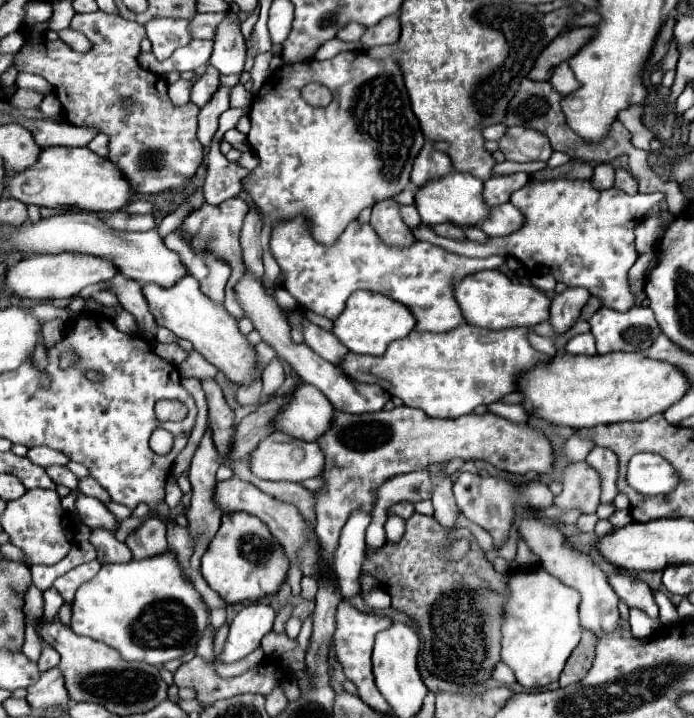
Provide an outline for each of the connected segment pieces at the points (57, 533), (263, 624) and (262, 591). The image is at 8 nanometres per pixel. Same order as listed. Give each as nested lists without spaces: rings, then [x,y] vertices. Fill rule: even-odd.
[[[29,489],[23,497],[9,501],[1,515],[1,525],[11,537],[11,543],[25,551],[29,565],[55,565],[69,553],[71,543],[75,541],[71,515],[61,507],[61,497],[53,489]]]
[[[251,603],[243,607],[231,627],[229,637],[225,643],[225,649],[221,653],[223,663],[233,663],[255,651],[261,643],[261,639],[271,631],[275,621],[275,611],[267,603]]]
[[[243,511],[223,515],[217,535],[201,557],[203,579],[229,605],[239,601],[255,601],[263,595],[275,593],[281,587],[287,571],[287,557],[283,555],[281,545],[269,533],[267,525],[259,517]]]

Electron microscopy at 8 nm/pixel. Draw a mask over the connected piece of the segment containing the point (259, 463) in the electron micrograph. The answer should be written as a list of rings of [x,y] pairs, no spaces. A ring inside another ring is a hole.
[[[273,433],[271,437],[265,437],[257,449],[253,449],[247,457],[251,471],[259,479],[269,479],[269,481],[305,481],[309,477],[317,477],[323,471],[323,453],[317,443],[307,443],[307,441],[297,441],[279,433]],[[299,447],[299,455],[295,449]]]

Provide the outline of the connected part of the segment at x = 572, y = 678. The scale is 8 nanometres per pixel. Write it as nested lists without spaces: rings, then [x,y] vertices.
[[[583,631],[581,643],[571,653],[571,657],[567,659],[567,665],[561,673],[561,679],[559,679],[561,687],[577,683],[587,675],[587,671],[591,669],[593,657],[595,657],[595,643],[597,643],[597,637],[591,631]]]

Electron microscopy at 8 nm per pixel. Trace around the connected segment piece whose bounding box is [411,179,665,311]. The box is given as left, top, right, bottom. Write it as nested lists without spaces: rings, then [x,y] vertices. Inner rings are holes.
[[[551,179],[529,181],[523,189],[511,195],[511,203],[525,215],[525,225],[507,237],[488,238],[483,245],[473,241],[443,239],[427,225],[411,227],[417,241],[429,241],[449,253],[465,257],[517,257],[529,273],[549,273],[567,287],[585,287],[599,297],[605,307],[627,311],[637,305],[635,295],[627,285],[627,271],[639,257],[633,245],[633,231],[643,221],[647,211],[665,199],[663,193],[627,195],[619,189],[599,191],[589,179]]]

